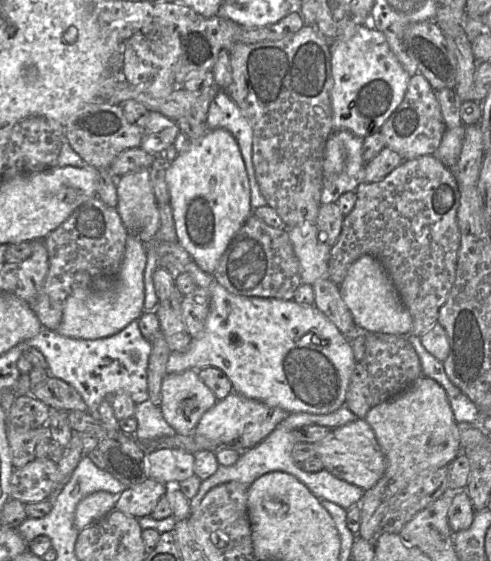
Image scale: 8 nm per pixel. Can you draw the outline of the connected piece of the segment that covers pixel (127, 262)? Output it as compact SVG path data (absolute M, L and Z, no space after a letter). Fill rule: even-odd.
M134 234L127 236L125 253L114 277L98 277L91 285L77 285L67 297L56 332L76 339L99 339L121 331L144 312L144 270L146 247Z

